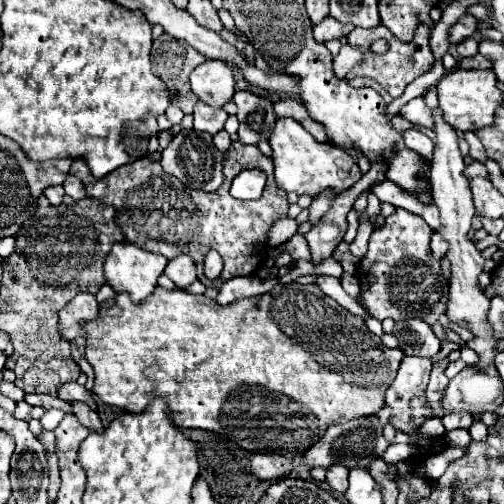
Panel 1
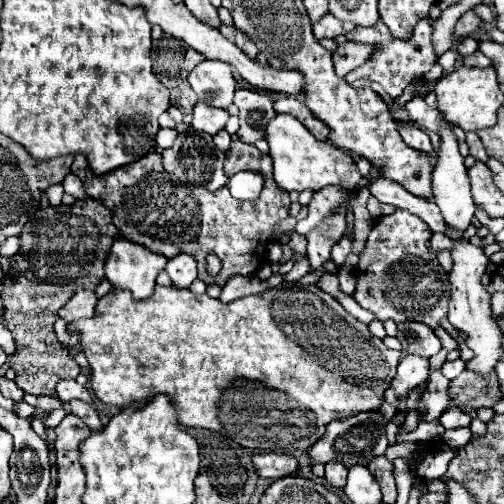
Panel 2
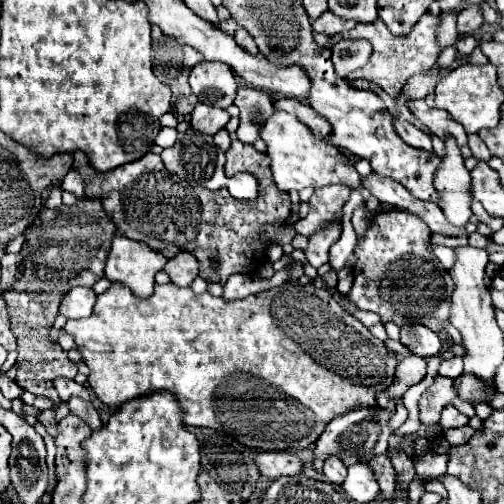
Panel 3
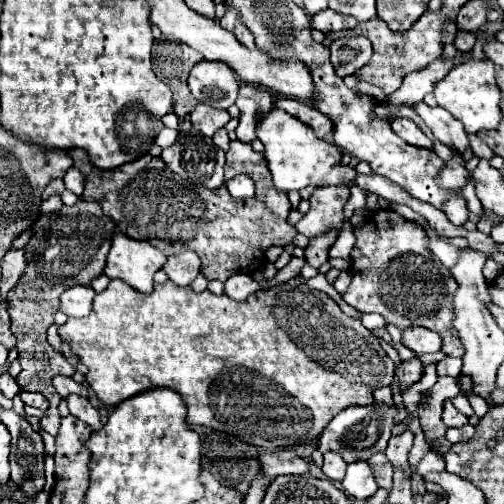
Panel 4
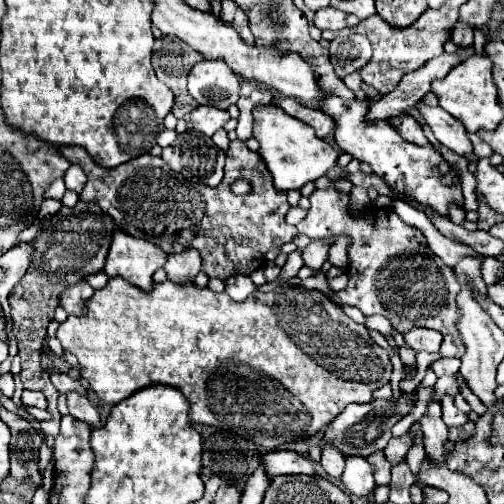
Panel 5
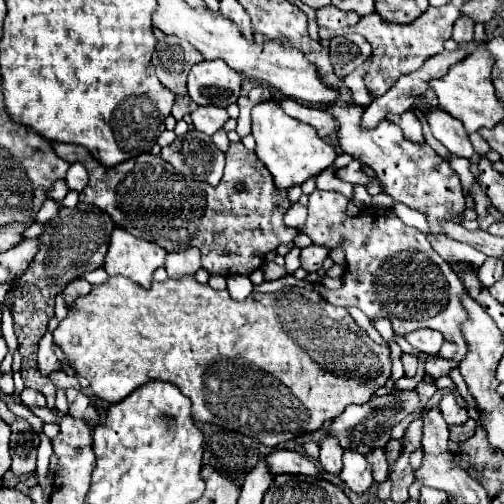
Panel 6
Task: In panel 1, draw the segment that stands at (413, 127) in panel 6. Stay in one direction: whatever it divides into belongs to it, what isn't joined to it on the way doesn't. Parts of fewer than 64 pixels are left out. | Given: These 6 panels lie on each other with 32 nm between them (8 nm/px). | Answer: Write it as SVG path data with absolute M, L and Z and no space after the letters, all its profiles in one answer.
M410 128L410 130L406 130L402 136L404 136L404 144L406 144L410 150L414 150L416 154L420 154L426 164L432 162L432 148L434 148L434 144L432 144L432 140L430 140L426 134L422 134L422 132L416 130L416 128Z

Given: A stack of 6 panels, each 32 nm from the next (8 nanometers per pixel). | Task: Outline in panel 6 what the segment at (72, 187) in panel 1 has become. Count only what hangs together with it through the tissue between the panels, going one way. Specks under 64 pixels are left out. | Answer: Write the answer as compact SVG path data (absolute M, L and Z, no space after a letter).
M72 164L68 174L66 174L66 186L68 190L76 190L82 192L84 184L88 184L88 172L84 170L82 164Z

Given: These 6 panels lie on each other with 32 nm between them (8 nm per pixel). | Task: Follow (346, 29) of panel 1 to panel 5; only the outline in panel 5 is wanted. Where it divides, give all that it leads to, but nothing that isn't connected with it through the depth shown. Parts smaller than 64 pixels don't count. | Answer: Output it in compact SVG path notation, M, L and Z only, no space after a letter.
M322 8L314 14L314 26L320 30L342 30L346 26L356 26L360 20L356 16L348 16L344 12L336 12L334 8Z

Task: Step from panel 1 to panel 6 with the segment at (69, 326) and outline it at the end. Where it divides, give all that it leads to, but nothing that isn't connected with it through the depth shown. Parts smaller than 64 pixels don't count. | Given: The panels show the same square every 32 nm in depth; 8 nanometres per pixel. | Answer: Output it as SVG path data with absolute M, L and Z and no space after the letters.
M78 278L78 280L74 280L72 284L68 284L66 286L66 290L62 292L62 296L64 296L64 300L66 300L66 308L70 310L72 306L74 306L74 302L80 298L80 296L86 296L86 294L90 294L90 290L92 290L92 286L82 278Z

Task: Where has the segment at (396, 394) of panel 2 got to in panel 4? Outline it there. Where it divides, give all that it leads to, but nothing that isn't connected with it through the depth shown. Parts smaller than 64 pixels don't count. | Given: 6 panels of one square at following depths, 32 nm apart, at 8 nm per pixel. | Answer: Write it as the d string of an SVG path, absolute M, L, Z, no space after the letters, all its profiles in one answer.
M412 358L412 360L404 360L398 368L396 368L396 376L398 376L398 386L392 388L392 394L398 392L406 392L408 386L412 386L414 382L418 382L424 374L424 364L418 360L418 358Z

